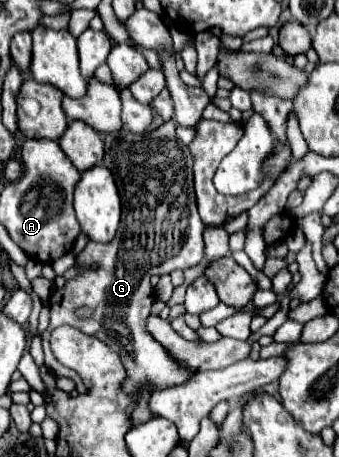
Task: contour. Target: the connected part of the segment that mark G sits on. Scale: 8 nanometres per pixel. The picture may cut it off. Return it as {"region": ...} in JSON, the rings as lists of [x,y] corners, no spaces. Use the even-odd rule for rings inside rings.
{"region":[[[164,121],[158,129],[142,133],[142,135],[132,135],[130,131],[118,133],[118,135],[106,135],[102,137],[106,143],[106,155],[104,155],[104,165],[110,169],[114,175],[114,181],[118,185],[120,197],[122,197],[122,221],[118,227],[118,233],[110,245],[94,245],[88,243],[84,251],[78,255],[78,261],[88,267],[90,263],[96,263],[98,269],[84,269],[76,279],[70,279],[60,291],[52,293],[50,297],[50,325],[42,333],[42,345],[44,345],[44,365],[56,375],[56,377],[68,377],[76,383],[76,391],[84,393],[82,379],[68,367],[60,365],[50,351],[48,339],[50,333],[60,327],[60,325],[70,325],[86,335],[94,335],[100,341],[104,341],[108,347],[118,351],[122,357],[122,363],[128,371],[128,381],[126,389],[134,389],[136,383],[140,381],[150,381],[156,389],[166,389],[170,385],[180,385],[182,381],[188,381],[190,371],[182,367],[178,361],[170,359],[170,355],[162,349],[158,341],[148,333],[146,329],[146,319],[150,315],[150,307],[154,303],[154,289],[150,285],[152,275],[164,275],[172,273],[178,267],[194,267],[202,261],[204,257],[204,241],[202,241],[202,231],[206,225],[198,217],[196,209],[196,195],[194,195],[194,179],[192,179],[192,167],[194,167],[194,157],[184,145],[178,135],[176,135],[176,121]],[[80,307],[88,307],[92,311],[90,317],[82,319],[76,315]]]}

